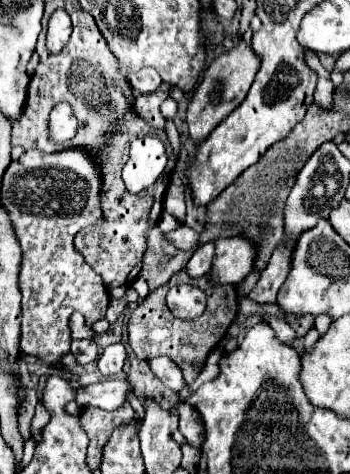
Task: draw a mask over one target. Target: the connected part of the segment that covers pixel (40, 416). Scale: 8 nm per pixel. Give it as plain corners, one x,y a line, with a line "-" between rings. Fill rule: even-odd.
39,403
37,409
35,409
35,417
33,417
33,421
31,421
31,433
39,433
50,421
50,418
51,416
48,414
48,411

